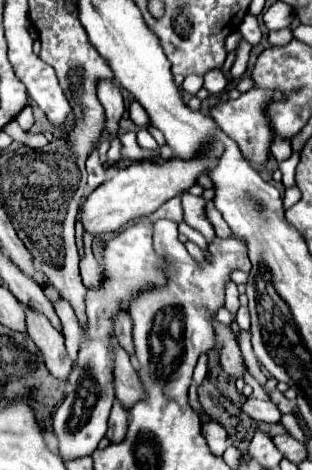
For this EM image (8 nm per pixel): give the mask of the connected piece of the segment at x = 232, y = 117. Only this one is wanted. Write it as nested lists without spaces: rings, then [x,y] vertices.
[[[253,87],[251,91],[243,93],[239,99],[229,99],[225,103],[219,103],[215,107],[211,107],[209,115],[211,119],[215,121],[215,125],[227,135],[231,137],[239,149],[241,149],[241,155],[251,161],[251,163],[267,163],[269,159],[269,147],[271,147],[271,141],[273,141],[273,129],[271,129],[271,121],[267,119],[267,107],[271,103],[277,103],[277,101],[283,101],[285,95],[277,89],[259,89],[259,87]]]

